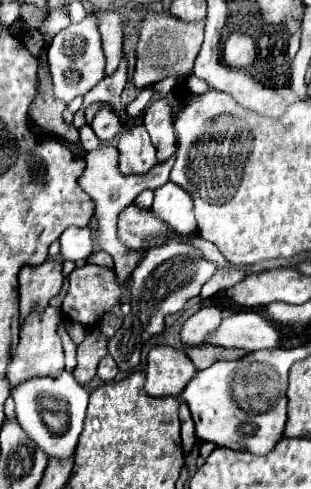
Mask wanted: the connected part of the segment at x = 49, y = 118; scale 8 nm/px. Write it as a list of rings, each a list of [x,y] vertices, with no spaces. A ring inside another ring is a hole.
[[[42,55],[40,65],[38,65],[38,93],[28,109],[28,115],[46,133],[50,133],[66,143],[78,143],[80,141],[78,129],[74,125],[64,123],[64,119],[62,119],[64,109],[66,109],[66,103],[54,99],[54,95],[52,95],[52,81],[50,81],[48,65],[46,65],[46,55]]]

